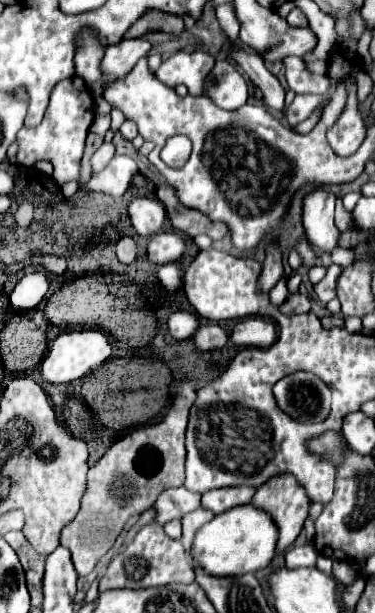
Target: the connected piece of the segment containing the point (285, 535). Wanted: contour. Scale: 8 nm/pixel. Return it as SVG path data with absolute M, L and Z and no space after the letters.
M279 473L271 481L263 483L255 491L251 503L259 509L267 509L273 515L279 527L277 551L283 551L297 539L311 507L305 487L293 473Z

